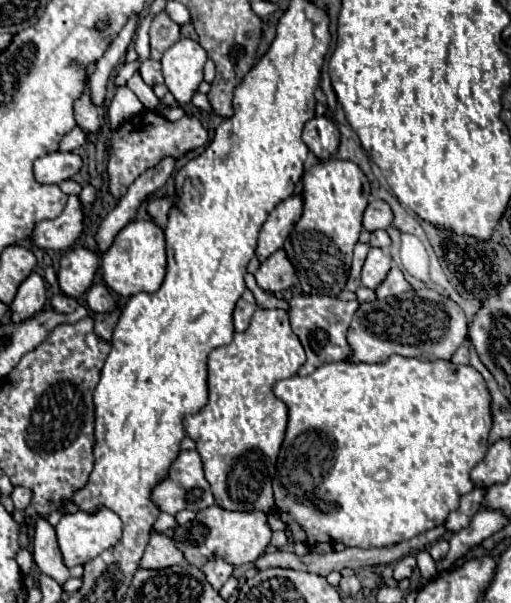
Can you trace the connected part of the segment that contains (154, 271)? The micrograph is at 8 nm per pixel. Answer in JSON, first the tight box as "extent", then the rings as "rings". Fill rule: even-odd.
{"extent":[103,218,165,296],"rings":[[[151,218],[129,222],[117,236],[109,252],[103,256],[103,278],[105,284],[119,296],[133,296],[137,292],[155,292],[159,290],[165,278],[165,234]]]}

